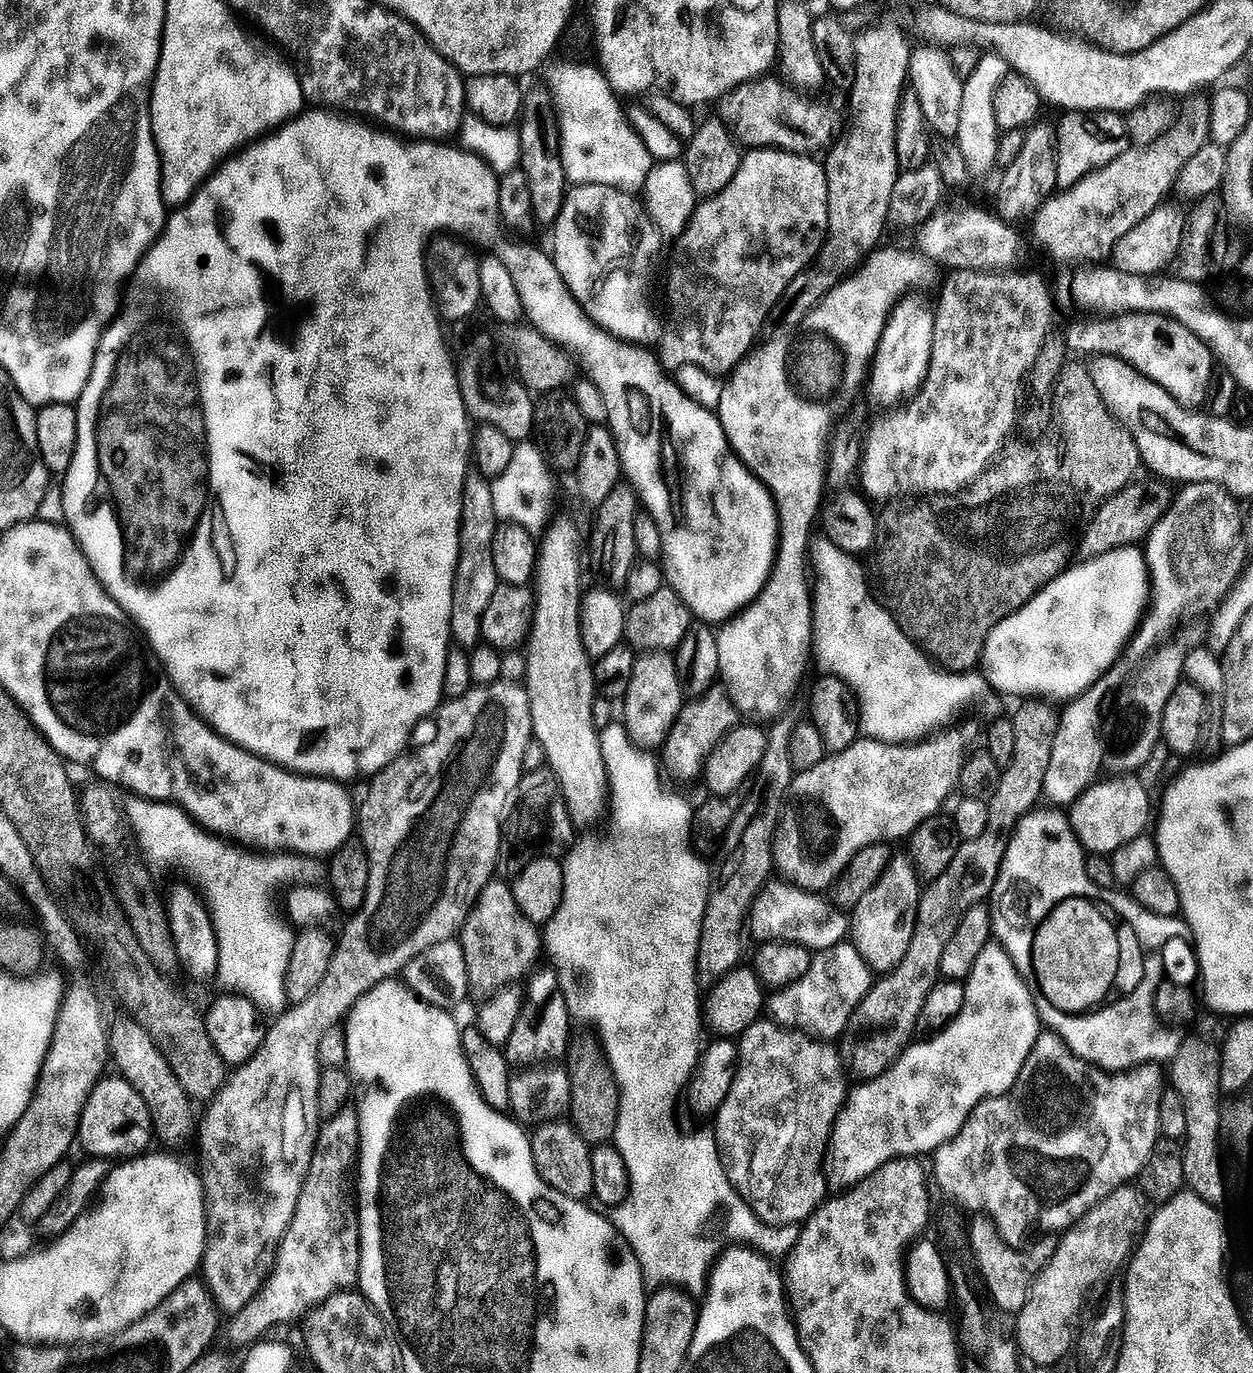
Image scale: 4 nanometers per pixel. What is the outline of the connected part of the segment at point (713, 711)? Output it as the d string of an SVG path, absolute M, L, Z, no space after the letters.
M713 686L704 693L703 696L695 699L683 709L679 709L673 727L668 732L668 741L664 744L664 760L662 756L662 768L665 773L668 772L676 780L696 780L701 779L702 773L705 771L705 764L710 759L712 752L720 746L726 737L738 727L738 709L733 704L732 699L728 697L727 691L723 687Z

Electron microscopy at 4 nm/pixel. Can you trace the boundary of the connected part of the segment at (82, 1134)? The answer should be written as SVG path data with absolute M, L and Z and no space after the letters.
M101 1079L84 1104L84 1112L80 1115L79 1147L84 1147L92 1158L142 1157L154 1144L152 1120L146 1102L124 1079L108 1079Z

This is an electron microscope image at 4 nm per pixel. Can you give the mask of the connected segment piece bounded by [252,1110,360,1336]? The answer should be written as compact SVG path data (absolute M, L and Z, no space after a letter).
M345 1110L331 1117L325 1124L328 1125L321 1132L319 1129L315 1137L308 1176L304 1179L294 1218L277 1251L274 1271L264 1289L264 1300L260 1300L256 1308L252 1308L252 1312L256 1312L252 1336L258 1336L256 1332L260 1334L260 1328L265 1328L267 1333L271 1333L268 1320L279 1320L282 1326L289 1326L296 1319L299 1321L312 1309L334 1298L335 1295L355 1289L360 1279L360 1222L358 1208L354 1203L354 1188L353 1185L352 1188L348 1185L348 1175L351 1172L353 1175L354 1165L358 1160L358 1120L353 1111Z

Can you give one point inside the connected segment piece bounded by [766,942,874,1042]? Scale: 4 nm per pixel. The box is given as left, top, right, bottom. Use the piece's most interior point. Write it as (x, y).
(821, 1004)

